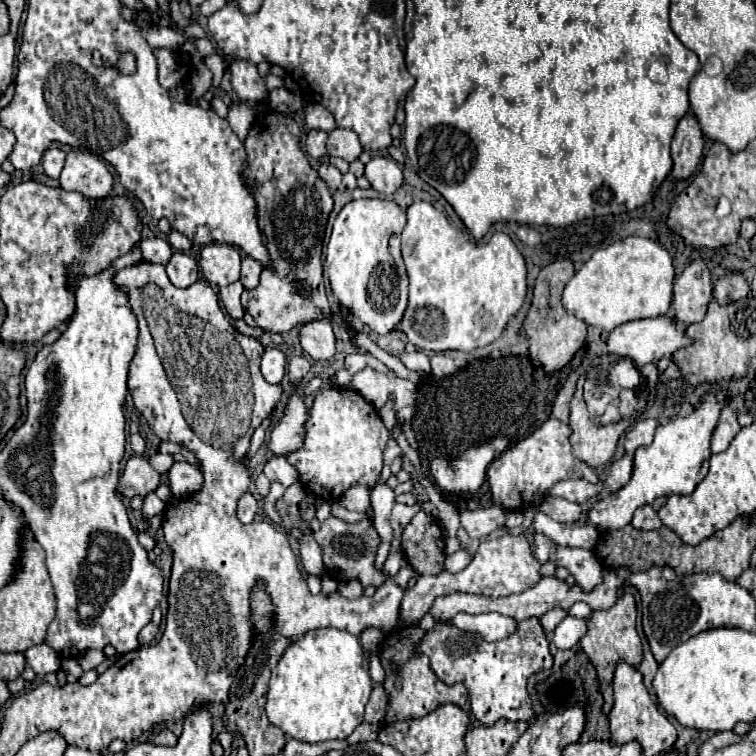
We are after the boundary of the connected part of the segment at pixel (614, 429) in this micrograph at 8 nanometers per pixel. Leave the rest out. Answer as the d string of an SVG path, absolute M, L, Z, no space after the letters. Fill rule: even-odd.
M583 378L577 382L577 390L571 400L569 426L573 430L569 438L573 446L573 454L593 468L603 466L613 458L617 440L625 430L625 422L601 426L591 420L583 398Z

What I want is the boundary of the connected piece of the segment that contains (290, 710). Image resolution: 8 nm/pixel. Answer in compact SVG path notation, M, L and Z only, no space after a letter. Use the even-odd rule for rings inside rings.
M337 628L309 630L303 638L295 640L285 650L279 664L271 672L267 704L265 704L267 718L271 720L271 724L281 728L287 736L301 742L345 740L363 722L365 704L373 690L369 670L363 664L367 664L367 658L363 654L359 640L353 634L341 632Z

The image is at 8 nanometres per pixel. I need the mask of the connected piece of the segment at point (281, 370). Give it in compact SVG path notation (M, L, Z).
M267 348L261 360L261 374L269 384L281 384L285 376L285 354L277 348Z

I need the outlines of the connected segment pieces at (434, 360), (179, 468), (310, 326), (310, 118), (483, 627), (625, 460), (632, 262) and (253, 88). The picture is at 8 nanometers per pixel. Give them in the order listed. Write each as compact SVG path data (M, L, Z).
M431 354L431 374L435 378L445 378L455 372L455 364L447 354Z
M175 462L169 470L169 482L175 496L191 496L191 492L199 492L199 488L203 488L203 474L187 462Z
M311 320L301 324L299 340L303 352L313 360L331 360L335 354L335 336L329 320Z
M311 104L305 108L305 124L307 128L319 128L323 132L331 132L335 130L335 120L333 114L329 110L325 110L321 104Z
M459 612L455 614L447 624L457 626L459 630L469 630L475 634L481 634L485 640L493 642L493 640L503 640L505 636L515 632L517 622L509 616L501 616L501 614L479 614L479 616L471 616L467 612Z
M625 454L623 458L615 460L607 472L607 476L603 478L603 490L599 492L599 498L607 498L609 494L617 492L621 486L625 486L629 482L633 474L633 458L629 454Z
M629 236L607 248L597 250L569 280L563 290L563 306L569 314L587 322L587 326L599 326L603 330L613 330L619 324L639 320L639 318L655 318L667 314L673 300L673 280L675 280L675 264L673 256L667 252L663 244L651 238Z
M237 60L231 66L231 84L237 96L243 102L265 102L269 98L269 90L265 80L259 76L257 66L245 60Z

